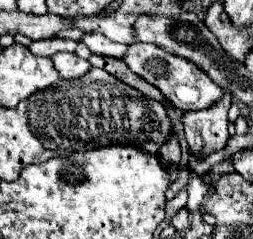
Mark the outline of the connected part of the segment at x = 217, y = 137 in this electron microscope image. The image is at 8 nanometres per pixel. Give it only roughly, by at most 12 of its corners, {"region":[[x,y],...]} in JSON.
{"region":[[231,94],[215,108],[183,114],[191,154],[225,148]]}

